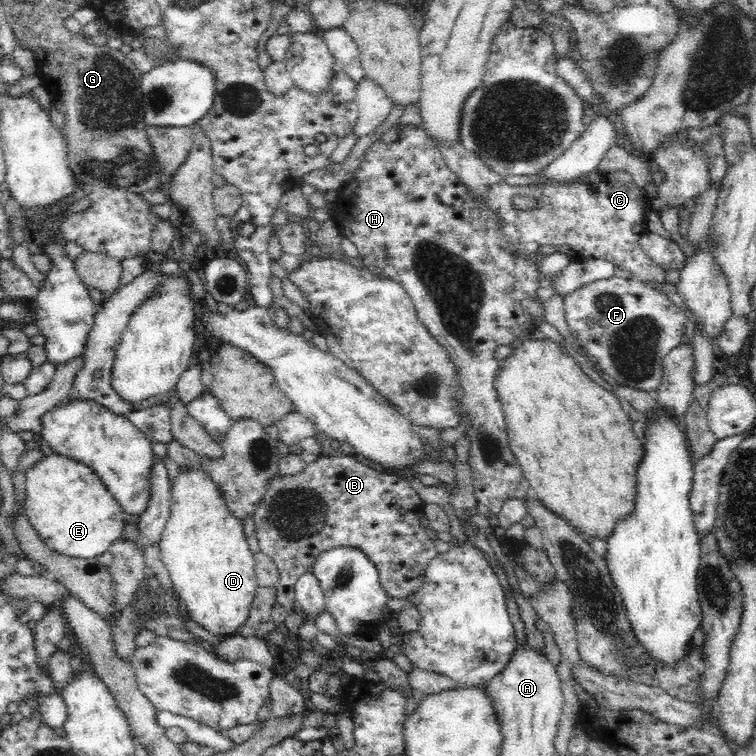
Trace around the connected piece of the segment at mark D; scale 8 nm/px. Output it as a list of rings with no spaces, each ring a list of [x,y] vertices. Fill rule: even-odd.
[[[180,466],[180,474],[171,481],[171,514],[159,541],[161,560],[170,572],[174,591],[179,594],[189,618],[222,640],[236,635],[246,622],[259,588],[255,576],[255,554],[250,550],[243,522],[228,511],[223,492],[201,470]]]

